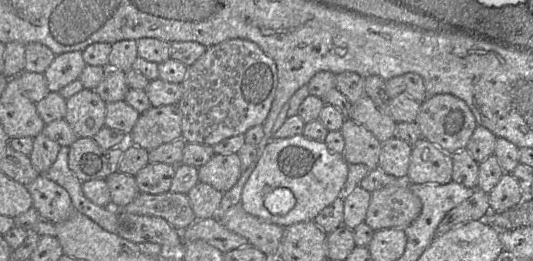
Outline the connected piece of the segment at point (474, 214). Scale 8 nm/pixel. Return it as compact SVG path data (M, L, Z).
M474 189L468 199L447 213L437 228L436 236L471 221L485 220L489 214L489 195L480 189Z

